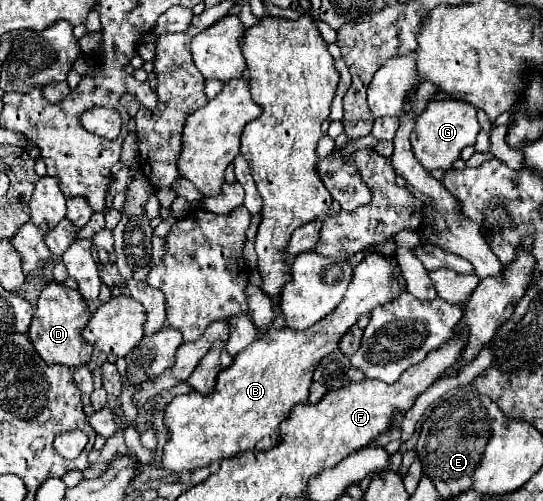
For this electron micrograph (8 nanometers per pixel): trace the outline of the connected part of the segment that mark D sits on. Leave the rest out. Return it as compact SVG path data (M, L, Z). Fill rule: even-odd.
M48 282L38 296L34 320L36 320L36 326L34 326L34 332L30 326L28 338L46 364L62 364L68 368L80 368L80 366L88 364L92 346L80 336L80 332L90 320L90 310L78 290L66 288L58 282Z

